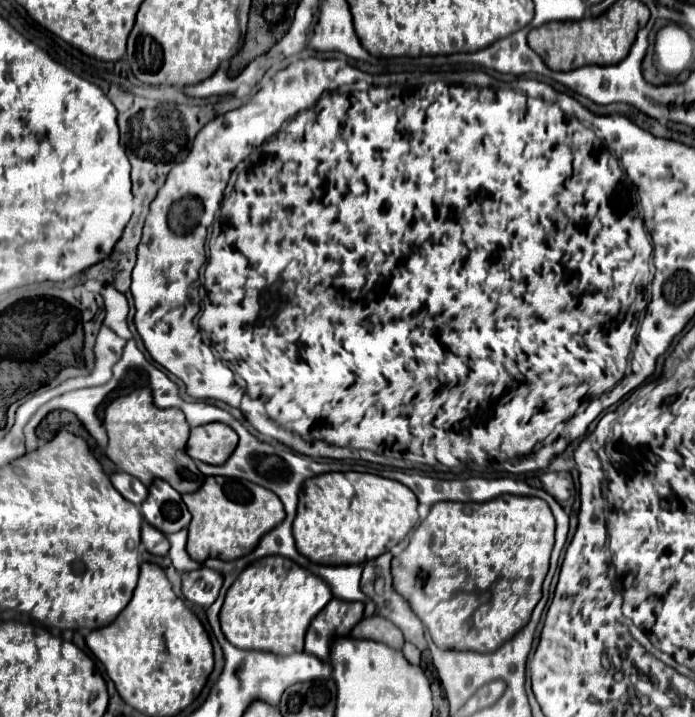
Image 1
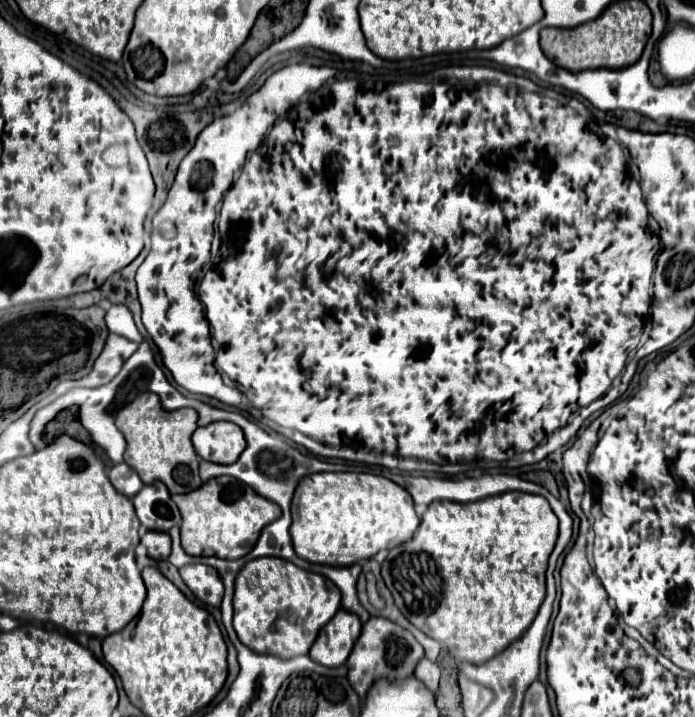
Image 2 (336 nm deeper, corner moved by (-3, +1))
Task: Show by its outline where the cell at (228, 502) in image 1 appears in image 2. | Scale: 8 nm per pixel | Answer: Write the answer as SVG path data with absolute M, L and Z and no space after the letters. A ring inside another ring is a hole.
M216 477L204 483L200 489L184 495L174 495L182 513L182 547L190 555L214 555L220 559L240 559L248 555L262 529L282 515L282 509L258 495L250 485L234 477Z

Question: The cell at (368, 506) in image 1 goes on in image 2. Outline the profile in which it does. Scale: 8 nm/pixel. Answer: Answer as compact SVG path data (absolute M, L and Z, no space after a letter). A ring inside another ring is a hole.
M314 473L314 475L306 475L302 477L302 481L298 483L298 489L296 489L296 495L294 495L294 505L296 509L292 509L292 525L290 525L290 535L292 535L292 543L294 543L294 549L296 549L296 555L310 561L310 563L322 563L322 565L340 565L340 567L348 567L348 565L354 565L358 563L360 559L370 559L374 557L378 551L382 549L392 549L400 543L406 543L414 531L418 529L420 525L420 519L414 511L414 501L410 497L410 493L396 485L394 481L386 479L386 477L378 477L378 475L368 475L368 473Z

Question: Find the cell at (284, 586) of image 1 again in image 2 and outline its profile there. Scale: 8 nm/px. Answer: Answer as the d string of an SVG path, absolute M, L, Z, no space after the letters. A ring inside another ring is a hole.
M280 557L252 559L236 577L234 629L238 639L258 653L278 655L282 659L306 655L318 631L338 609L340 591L330 579L304 571Z

